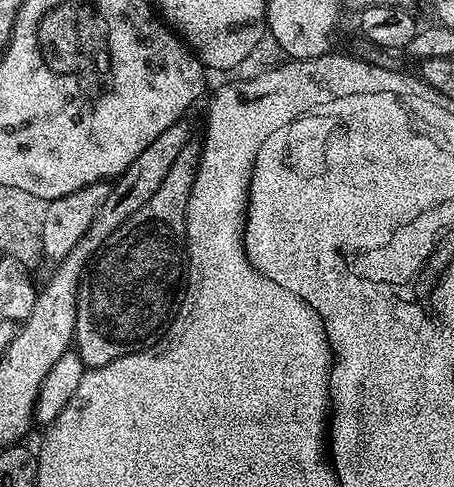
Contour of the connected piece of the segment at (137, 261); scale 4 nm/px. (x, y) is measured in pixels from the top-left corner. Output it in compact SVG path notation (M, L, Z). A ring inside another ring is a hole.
M156 201L147 208L146 213L132 215L125 223L118 225L110 237L106 237L96 254L88 260L80 277L76 298L74 338L74 349L85 368L110 365L110 361L118 361L118 357L146 350L167 331L175 318L180 301L184 298L188 252L184 238L184 218L178 211L166 213L167 209L163 201Z

